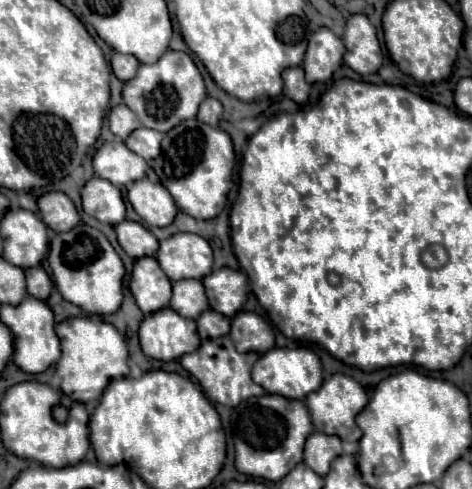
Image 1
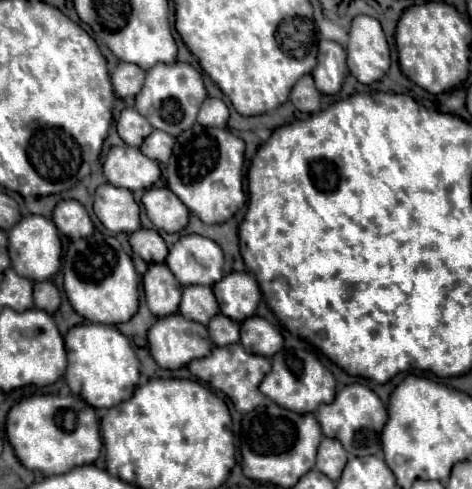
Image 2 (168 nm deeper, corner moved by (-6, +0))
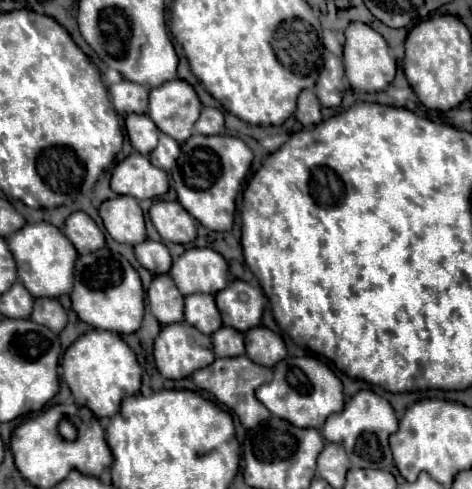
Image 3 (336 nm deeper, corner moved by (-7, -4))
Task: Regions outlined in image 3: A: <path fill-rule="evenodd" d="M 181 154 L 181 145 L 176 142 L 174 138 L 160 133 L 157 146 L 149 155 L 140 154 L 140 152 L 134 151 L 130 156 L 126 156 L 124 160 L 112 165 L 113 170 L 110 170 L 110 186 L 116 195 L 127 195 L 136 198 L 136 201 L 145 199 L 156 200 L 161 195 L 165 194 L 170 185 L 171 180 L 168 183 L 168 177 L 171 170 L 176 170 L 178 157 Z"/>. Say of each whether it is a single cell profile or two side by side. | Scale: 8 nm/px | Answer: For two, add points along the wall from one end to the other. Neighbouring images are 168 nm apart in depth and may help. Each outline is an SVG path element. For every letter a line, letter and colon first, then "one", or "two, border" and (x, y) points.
A: two, border (148, 155), (148, 160), (153, 165), (165, 170), (169, 174)

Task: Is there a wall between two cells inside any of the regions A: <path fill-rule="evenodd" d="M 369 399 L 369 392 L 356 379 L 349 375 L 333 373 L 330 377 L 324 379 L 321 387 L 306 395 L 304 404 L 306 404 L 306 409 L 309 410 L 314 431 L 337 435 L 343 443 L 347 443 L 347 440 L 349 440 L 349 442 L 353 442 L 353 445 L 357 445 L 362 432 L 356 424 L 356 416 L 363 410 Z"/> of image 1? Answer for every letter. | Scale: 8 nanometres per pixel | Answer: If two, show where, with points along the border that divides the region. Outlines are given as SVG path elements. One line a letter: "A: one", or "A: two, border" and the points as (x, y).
A: one

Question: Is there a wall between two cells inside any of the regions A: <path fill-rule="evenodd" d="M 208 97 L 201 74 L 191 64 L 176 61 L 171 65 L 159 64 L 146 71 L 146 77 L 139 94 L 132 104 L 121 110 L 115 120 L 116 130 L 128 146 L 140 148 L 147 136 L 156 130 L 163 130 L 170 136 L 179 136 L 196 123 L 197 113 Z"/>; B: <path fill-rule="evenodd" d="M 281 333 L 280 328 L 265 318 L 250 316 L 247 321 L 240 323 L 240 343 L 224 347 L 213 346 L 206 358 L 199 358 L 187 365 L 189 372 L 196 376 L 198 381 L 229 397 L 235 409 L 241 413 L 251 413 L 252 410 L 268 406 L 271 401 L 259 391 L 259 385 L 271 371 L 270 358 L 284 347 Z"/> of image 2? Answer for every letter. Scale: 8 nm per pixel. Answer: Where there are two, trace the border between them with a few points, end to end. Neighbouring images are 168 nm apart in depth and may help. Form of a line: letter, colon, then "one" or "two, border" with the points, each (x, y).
A: two, border (132, 103), (143, 116), (154, 128)
B: two, border (240, 342), (246, 351), (269, 358)

